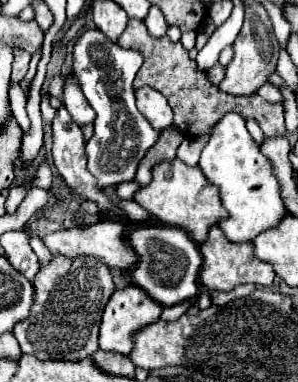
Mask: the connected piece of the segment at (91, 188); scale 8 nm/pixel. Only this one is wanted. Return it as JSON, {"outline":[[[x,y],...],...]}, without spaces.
{"outline":[[[60,107],[56,113],[56,119],[52,123],[54,131],[54,147],[52,157],[58,173],[64,177],[70,189],[76,189],[76,193],[84,199],[96,201],[98,209],[104,213],[110,205],[110,197],[102,193],[94,185],[94,177],[86,169],[86,155],[84,155],[84,137],[78,125],[70,119],[66,107]]]}

